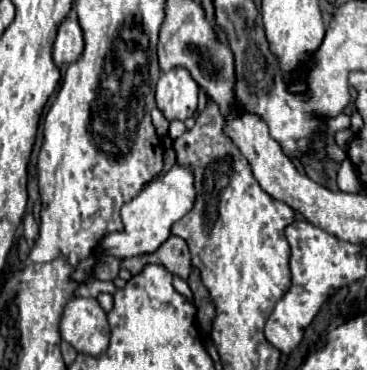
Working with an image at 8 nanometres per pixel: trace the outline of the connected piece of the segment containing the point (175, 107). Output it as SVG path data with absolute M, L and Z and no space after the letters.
M183 66L163 72L155 86L157 108L167 120L185 120L193 116L197 110L197 96L199 86Z

